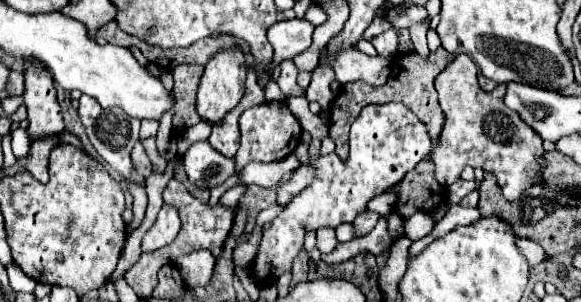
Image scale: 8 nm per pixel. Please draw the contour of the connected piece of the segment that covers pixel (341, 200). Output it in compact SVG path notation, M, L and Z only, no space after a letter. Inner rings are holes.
M385 103L385 105L367 105L367 107L363 107L359 117L351 125L349 143L351 143L351 151L349 151L349 159L345 163L335 153L315 157L315 159L323 159L323 169L319 167L315 181L285 205L285 209L271 221L269 229L263 229L261 243L259 243L259 249L255 253L253 267L251 267L253 269L251 277L257 283L273 285L283 273L291 271L291 265L293 265L295 257L303 251L307 231L317 231L317 229L327 227L327 225L337 227L339 223L345 223L345 221L353 223L353 219L361 211L367 209L369 199L373 199L375 195L381 195L383 191L387 191L395 183L399 183L403 179L403 175L407 171L411 171L421 159L425 159L431 151L431 139L429 139L429 133L425 129L425 125L403 103Z

